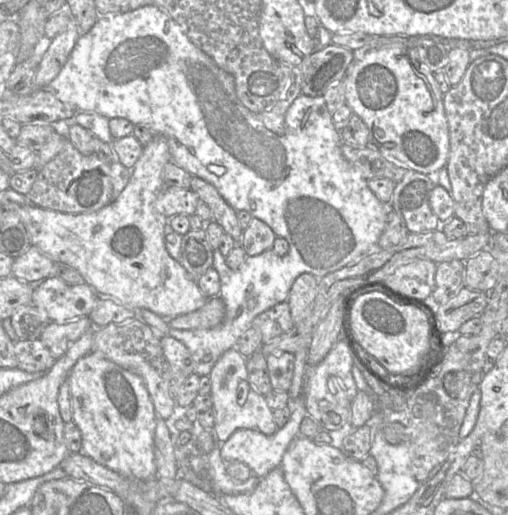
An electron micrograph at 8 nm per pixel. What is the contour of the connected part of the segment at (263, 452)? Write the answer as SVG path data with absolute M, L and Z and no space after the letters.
M311 342L294 354L293 377L291 386L287 391L290 398L287 407L291 410L291 416L287 423L283 427L278 428L272 435L265 435L254 429L239 429L235 431L227 441L220 443L220 455L226 463L233 461L244 463L251 468L254 475L260 478L265 477L273 469L281 465L285 452L300 435L300 424L307 415L305 407L305 371L310 344Z

